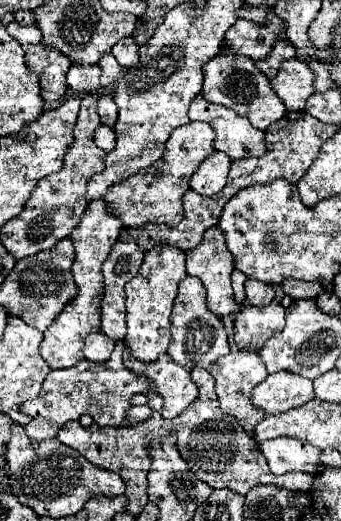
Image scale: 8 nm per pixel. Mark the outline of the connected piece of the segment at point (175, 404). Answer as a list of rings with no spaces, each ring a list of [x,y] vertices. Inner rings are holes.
[[[124,349],[122,361],[130,371],[148,379],[154,391],[164,399],[164,407],[160,411],[164,419],[178,417],[198,399],[198,387],[190,379],[190,371],[174,363],[168,355],[160,355],[154,363],[138,363],[138,359],[130,359],[130,351]]]

